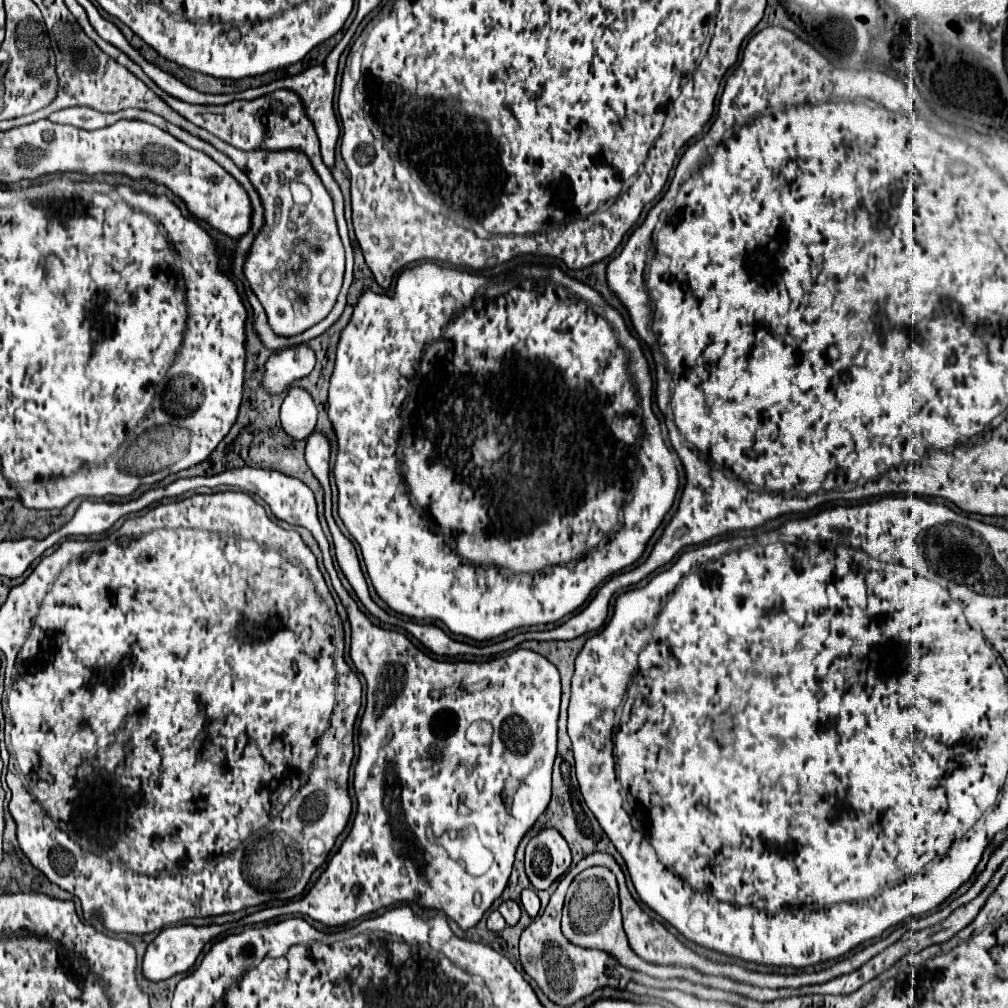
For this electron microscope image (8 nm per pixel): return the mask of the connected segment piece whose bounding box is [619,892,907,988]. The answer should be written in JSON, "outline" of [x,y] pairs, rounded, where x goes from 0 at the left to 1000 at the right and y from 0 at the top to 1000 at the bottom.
{"outline":[[[614,885],[615,901],[618,912],[618,921],[622,925],[622,931],[624,931],[624,937],[626,940],[642,954],[652,954],[652,956],[676,956],[676,958],[688,958],[699,966],[715,966],[715,968],[723,968],[727,972],[735,972],[735,974],[743,974],[743,976],[751,976],[751,978],[763,978],[763,980],[791,980],[791,978],[797,978],[797,976],[814,976],[814,974],[820,974],[824,970],[830,970],[830,968],[836,968],[847,962],[850,962],[852,958],[856,958],[856,954],[864,952],[868,946],[876,944],[880,938],[884,938],[888,933],[892,933],[898,925],[900,925],[900,919],[894,919],[890,923],[886,923],[880,931],[848,944],[846,948],[842,948],[837,952],[833,952],[825,958],[818,960],[818,962],[813,962],[813,964],[793,964],[793,966],[757,966],[757,964],[745,964],[733,956],[717,956],[717,954],[707,954],[699,948],[693,948],[689,946],[686,940],[682,940],[680,937],[676,937],[672,933],[670,927],[666,927],[656,915],[652,915],[650,911],[646,911],[642,905],[638,905],[636,899],[630,894],[625,887],[620,885]]]}

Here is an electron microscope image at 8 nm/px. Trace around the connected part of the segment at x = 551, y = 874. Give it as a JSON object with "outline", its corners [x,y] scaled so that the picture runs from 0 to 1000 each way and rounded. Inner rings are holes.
{"outline":[[[539,821],[521,841],[521,865],[531,883],[545,881],[566,859],[566,845],[551,821]]]}

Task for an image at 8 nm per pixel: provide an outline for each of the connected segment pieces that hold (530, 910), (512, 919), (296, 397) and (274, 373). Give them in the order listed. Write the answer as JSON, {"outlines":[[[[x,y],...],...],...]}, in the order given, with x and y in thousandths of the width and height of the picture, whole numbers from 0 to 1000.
{"outlines":[[[[521,881],[521,883],[517,885],[517,897],[519,897],[519,901],[523,903],[523,907],[525,907],[527,911],[533,909],[533,905],[535,905],[535,891],[533,891],[531,883]]],[[[501,893],[497,899],[495,899],[495,905],[497,909],[501,911],[503,919],[511,919],[515,909],[517,909],[517,903],[515,903],[515,897],[511,893]]],[[[291,383],[279,401],[281,427],[293,437],[301,437],[307,435],[307,431],[311,429],[313,419],[314,419],[314,403],[309,391],[299,383]]],[[[291,345],[283,347],[279,351],[273,351],[263,361],[263,385],[269,391],[281,389],[285,383],[289,383],[293,377],[309,371],[313,365],[313,351],[309,345]]]]}

